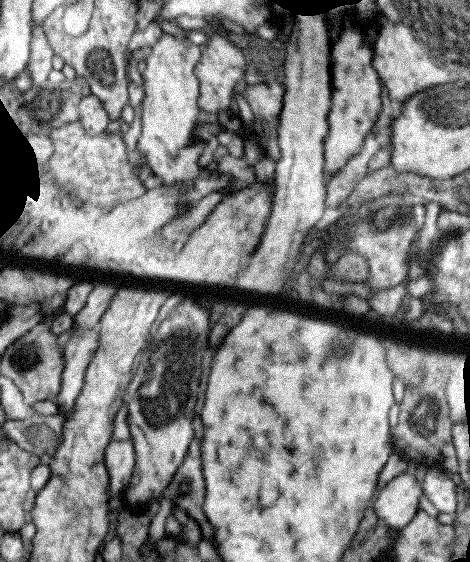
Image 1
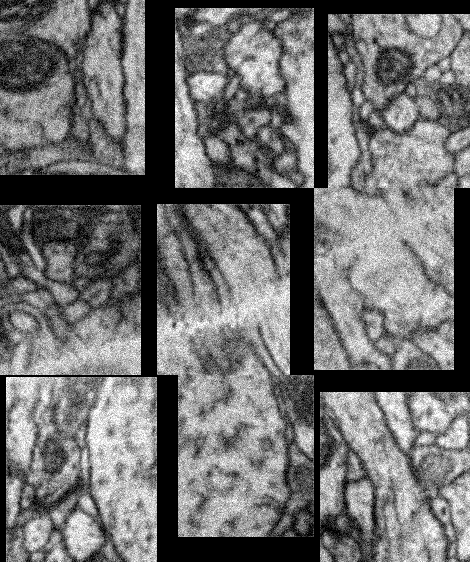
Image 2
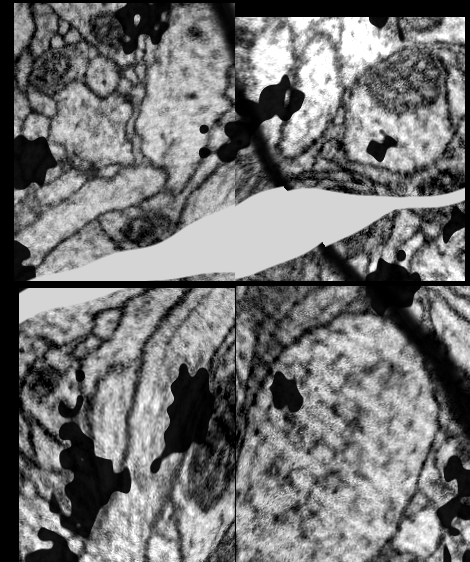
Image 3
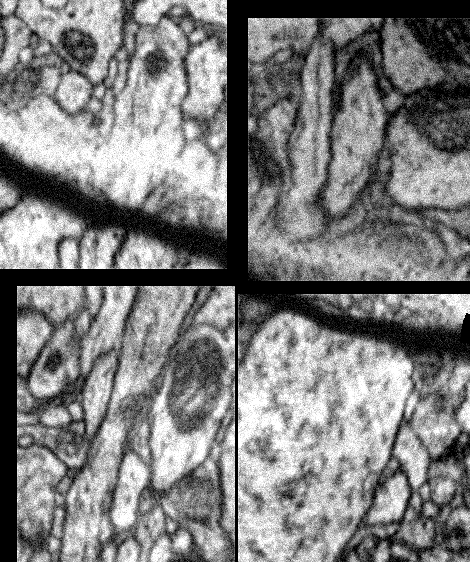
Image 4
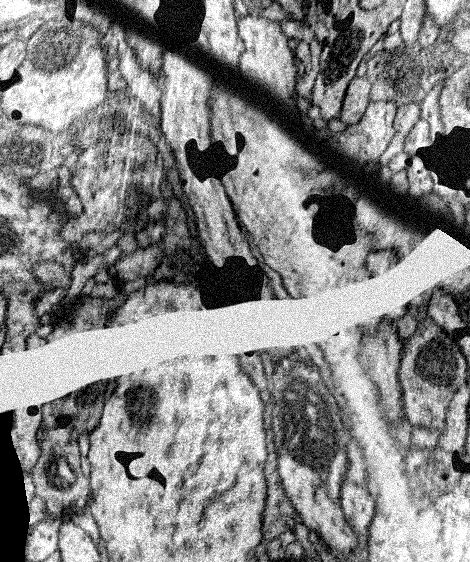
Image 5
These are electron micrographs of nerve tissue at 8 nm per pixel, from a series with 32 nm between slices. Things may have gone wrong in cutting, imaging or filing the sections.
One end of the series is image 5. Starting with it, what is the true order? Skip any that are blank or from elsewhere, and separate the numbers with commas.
5, 1, 2, 3, 4

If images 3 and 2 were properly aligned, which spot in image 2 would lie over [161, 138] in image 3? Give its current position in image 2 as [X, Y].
[337, 171]

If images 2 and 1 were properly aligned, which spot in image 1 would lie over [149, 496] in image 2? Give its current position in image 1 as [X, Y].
[322, 477]

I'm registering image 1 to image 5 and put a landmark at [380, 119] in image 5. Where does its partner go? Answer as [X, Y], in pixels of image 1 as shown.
[67, 143]

